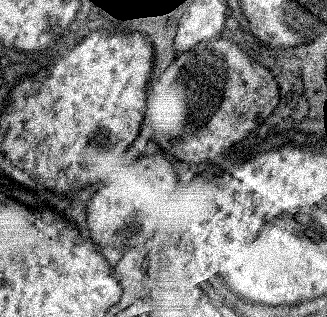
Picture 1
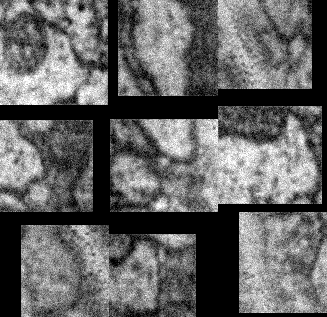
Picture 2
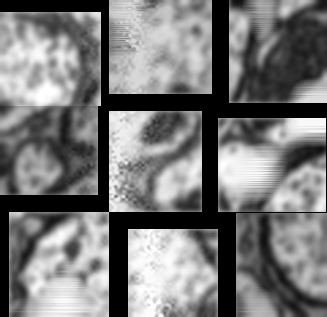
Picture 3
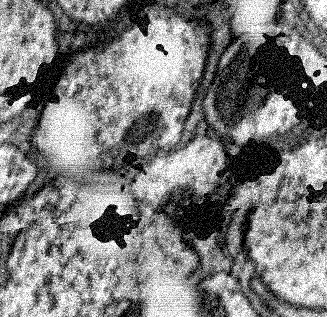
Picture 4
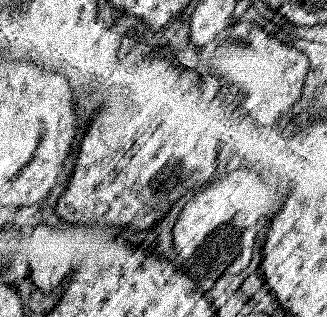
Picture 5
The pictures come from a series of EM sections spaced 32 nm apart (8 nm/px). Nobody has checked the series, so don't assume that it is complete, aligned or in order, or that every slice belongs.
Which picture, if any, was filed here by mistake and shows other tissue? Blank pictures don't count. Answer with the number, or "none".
2

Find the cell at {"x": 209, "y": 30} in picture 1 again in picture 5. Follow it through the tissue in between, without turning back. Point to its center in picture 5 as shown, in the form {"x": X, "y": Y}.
{"x": 213, "y": 13}

